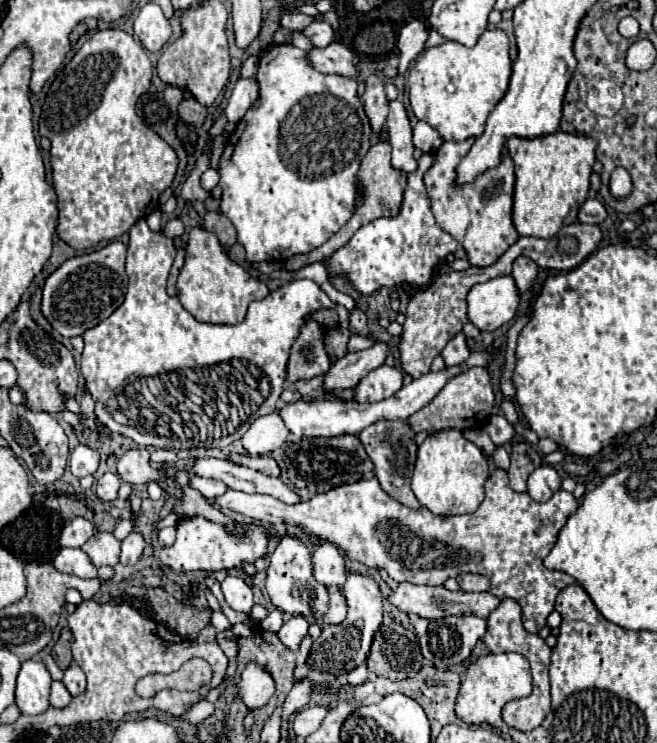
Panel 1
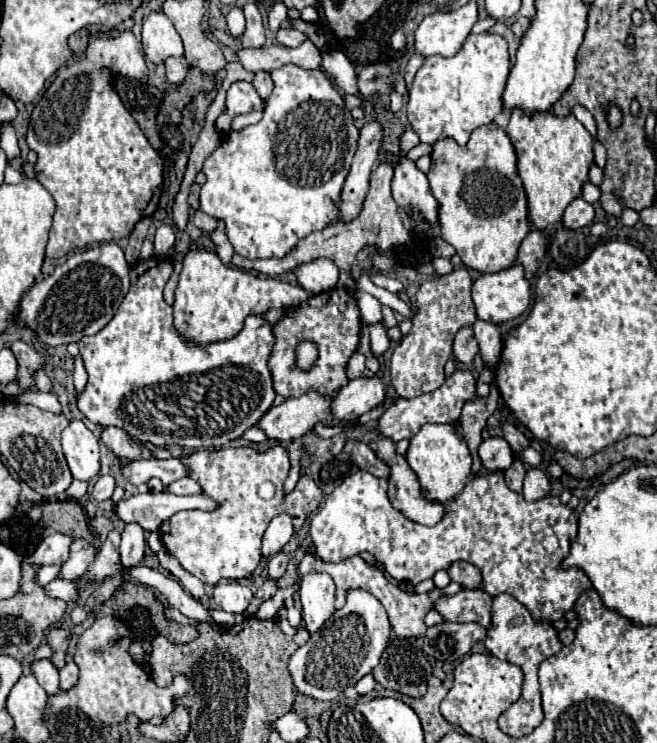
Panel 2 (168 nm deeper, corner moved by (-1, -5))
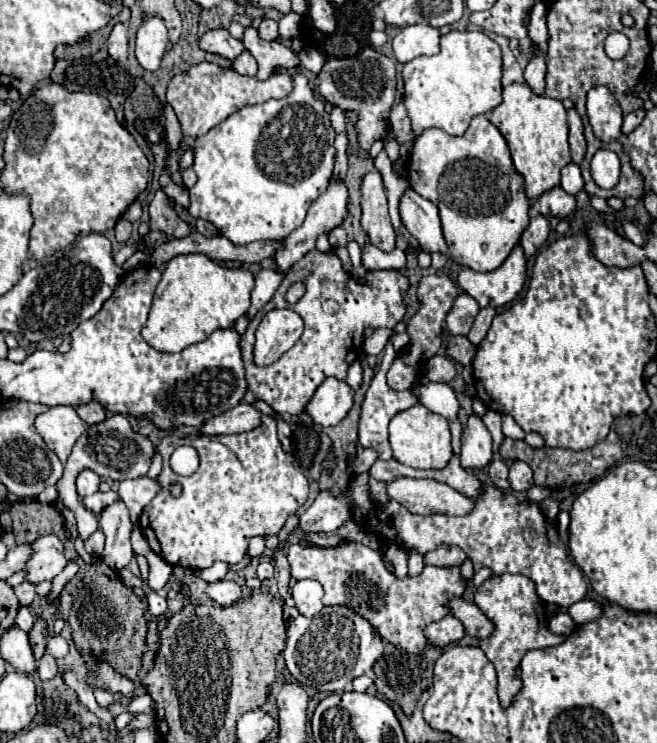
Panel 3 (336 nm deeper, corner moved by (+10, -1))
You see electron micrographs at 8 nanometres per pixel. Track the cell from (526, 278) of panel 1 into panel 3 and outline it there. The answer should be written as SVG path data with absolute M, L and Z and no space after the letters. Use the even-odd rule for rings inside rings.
M536 215L536 217L530 219L528 229L520 237L520 245L522 245L528 259L534 257L536 251L546 243L548 233L550 233L550 223L544 215Z

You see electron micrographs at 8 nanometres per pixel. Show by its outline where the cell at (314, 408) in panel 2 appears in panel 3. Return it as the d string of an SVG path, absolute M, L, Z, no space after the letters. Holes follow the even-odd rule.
M240 403L232 407L232 411L224 411L224 415L216 415L216 419L208 419L208 423L200 425L202 435L228 435L228 433L244 433L260 425L262 413L248 403Z

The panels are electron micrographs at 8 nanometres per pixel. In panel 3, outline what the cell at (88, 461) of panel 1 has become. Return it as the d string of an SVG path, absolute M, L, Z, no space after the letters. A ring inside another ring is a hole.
M58 405L40 413L34 419L34 427L44 439L46 447L52 449L64 463L76 443L76 439L86 431L86 423L78 417L74 407Z

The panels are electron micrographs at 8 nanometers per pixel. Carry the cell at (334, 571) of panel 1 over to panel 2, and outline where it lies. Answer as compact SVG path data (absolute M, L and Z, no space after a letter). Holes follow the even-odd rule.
M307 573L303 575L299 595L301 595L301 605L303 605L305 629L309 633L315 633L335 613L335 607L333 607L335 583L329 575Z

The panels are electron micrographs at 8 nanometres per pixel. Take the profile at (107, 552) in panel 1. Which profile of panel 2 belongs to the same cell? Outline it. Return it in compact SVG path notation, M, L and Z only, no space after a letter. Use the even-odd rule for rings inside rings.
M75 539L73 545L71 545L71 555L69 559L63 563L63 569L61 569L61 579L75 579L75 577L81 577L83 573L87 573L89 565L95 561L99 553L99 547L91 545L89 541L85 539Z

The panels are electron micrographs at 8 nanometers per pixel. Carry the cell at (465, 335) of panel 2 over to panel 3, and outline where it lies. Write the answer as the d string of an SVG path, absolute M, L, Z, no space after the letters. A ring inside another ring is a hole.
M462 291L454 299L452 309L446 317L446 331L450 335L468 335L478 311L480 311L480 305L468 293Z

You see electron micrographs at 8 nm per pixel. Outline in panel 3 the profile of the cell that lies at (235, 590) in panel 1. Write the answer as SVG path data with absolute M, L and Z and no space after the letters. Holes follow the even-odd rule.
M222 579L222 581L216 581L216 583L210 583L208 589L206 589L208 597L212 597L216 603L220 605L232 605L236 601L242 599L242 585L236 583L236 581L228 581L228 579Z

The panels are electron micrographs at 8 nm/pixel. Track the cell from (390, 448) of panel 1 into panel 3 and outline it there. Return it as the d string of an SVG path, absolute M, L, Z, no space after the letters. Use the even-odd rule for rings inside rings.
M394 479L388 483L388 495L418 515L468 515L468 511L472 511L470 497L432 479Z

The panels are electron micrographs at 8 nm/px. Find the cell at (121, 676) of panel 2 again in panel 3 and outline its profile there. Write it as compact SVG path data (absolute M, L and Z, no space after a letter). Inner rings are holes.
M98 663L98 677L104 681L104 687L112 693L118 693L122 691L126 697L138 697L138 695L144 695L146 689L144 687L138 687L136 693L134 693L134 685L128 677L116 673L108 663Z

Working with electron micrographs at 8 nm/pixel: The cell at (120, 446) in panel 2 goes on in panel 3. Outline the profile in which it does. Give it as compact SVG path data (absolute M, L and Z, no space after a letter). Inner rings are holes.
M96 401L80 405L80 407L76 407L76 411L78 411L80 419L86 421L88 425L94 425L94 423L100 423L100 421L106 419L106 415L104 415L104 407L100 407L100 403L96 403Z

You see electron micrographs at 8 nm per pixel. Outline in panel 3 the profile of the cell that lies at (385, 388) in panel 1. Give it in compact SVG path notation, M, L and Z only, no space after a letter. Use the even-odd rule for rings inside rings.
M328 377L316 389L314 397L310 399L304 411L312 417L316 425L322 425L322 427L336 425L346 417L346 413L352 407L352 393L354 391L344 381Z

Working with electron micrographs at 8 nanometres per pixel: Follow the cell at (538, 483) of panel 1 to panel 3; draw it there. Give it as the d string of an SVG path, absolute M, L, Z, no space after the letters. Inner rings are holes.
M514 461L510 467L510 485L514 491L528 491L534 485L532 469L524 461Z

